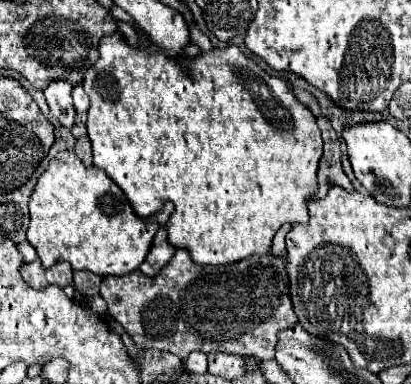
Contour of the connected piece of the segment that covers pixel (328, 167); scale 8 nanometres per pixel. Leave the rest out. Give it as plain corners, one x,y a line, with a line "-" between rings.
325,115
317,117
317,125
323,133
323,143
325,143
325,151
323,157
319,161
319,169
317,169
317,179
319,179
319,191
315,193
317,199
327,195
327,189
331,185
341,185
347,187
349,191
353,191
353,185
349,181
349,177
343,173
341,167
341,149
339,149
339,139
337,133
333,131
329,119

